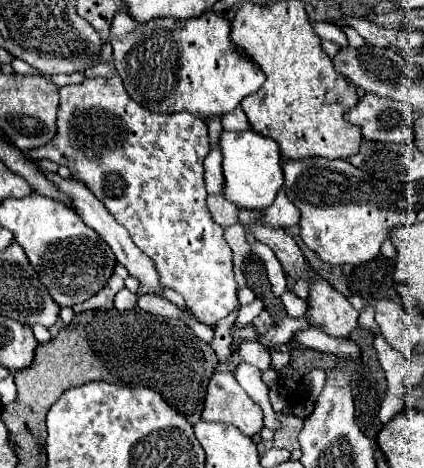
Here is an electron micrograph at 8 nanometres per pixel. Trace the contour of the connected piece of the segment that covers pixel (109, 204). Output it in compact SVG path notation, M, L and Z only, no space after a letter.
M111 76L111 78L85 78L81 84L73 84L73 86L63 86L59 88L59 108L57 108L57 134L51 142L35 148L29 152L29 158L31 160L53 160L57 162L59 166L67 166L71 170L71 176L73 180L79 180L83 182L97 200L103 202L103 206L117 218L119 224L123 224L135 246L145 252L147 256L151 256L151 260L155 262L155 268L161 276L161 282L179 292L183 298L185 298L185 304L187 308L195 314L195 318L199 318L199 322L203 324L217 324L219 320L223 320L231 310L239 308L239 302L237 302L237 282L233 278L233 262L231 262L231 248L227 246L225 238L223 238L223 228L219 224L215 224L215 220L211 218L209 214L209 208L207 208L207 190L205 190L205 180L203 180L203 158L207 156L209 152L209 136L207 136L207 124L189 114L189 112L179 112L179 114L173 114L173 116L161 116L161 114L155 114L155 112L145 112L145 108L141 108L139 104L135 104L129 94L125 92L123 88L123 82L119 76Z

